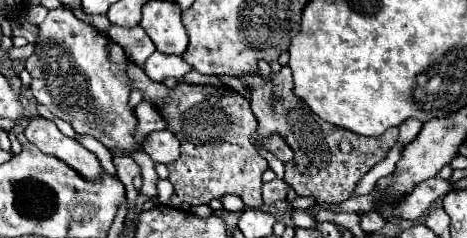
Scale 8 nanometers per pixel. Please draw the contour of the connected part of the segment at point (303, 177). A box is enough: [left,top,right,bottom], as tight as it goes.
[241,67,399,205]

